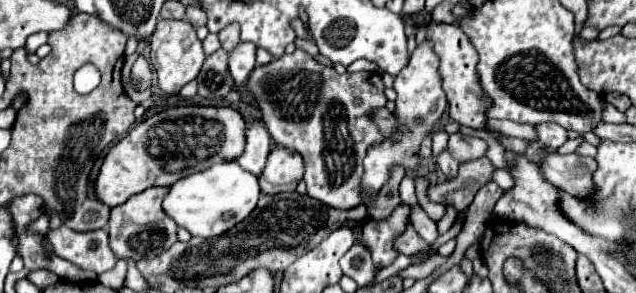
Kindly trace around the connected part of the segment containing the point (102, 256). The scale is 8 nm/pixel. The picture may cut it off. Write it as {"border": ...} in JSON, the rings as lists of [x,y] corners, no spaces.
{"border":[[[61,225],[57,229],[47,229],[45,237],[51,239],[51,247],[59,257],[71,261],[73,265],[85,271],[93,271],[101,275],[113,269],[113,265],[117,263],[117,257],[107,245],[105,229],[79,233]]]}

